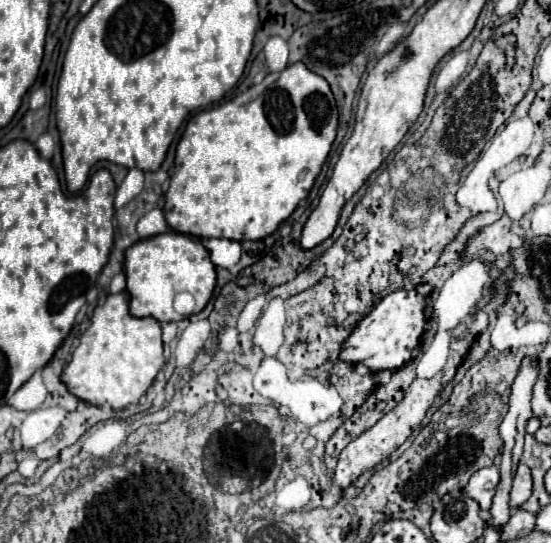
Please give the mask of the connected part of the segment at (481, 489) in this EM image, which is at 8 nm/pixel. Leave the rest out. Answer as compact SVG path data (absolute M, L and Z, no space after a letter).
M496 466L482 468L482 470L478 470L470 478L470 482L468 482L468 486L464 490L478 504L482 502L482 510L490 510L492 498L494 498L494 490L498 486L498 478L500 478L500 474L498 474L498 468Z

